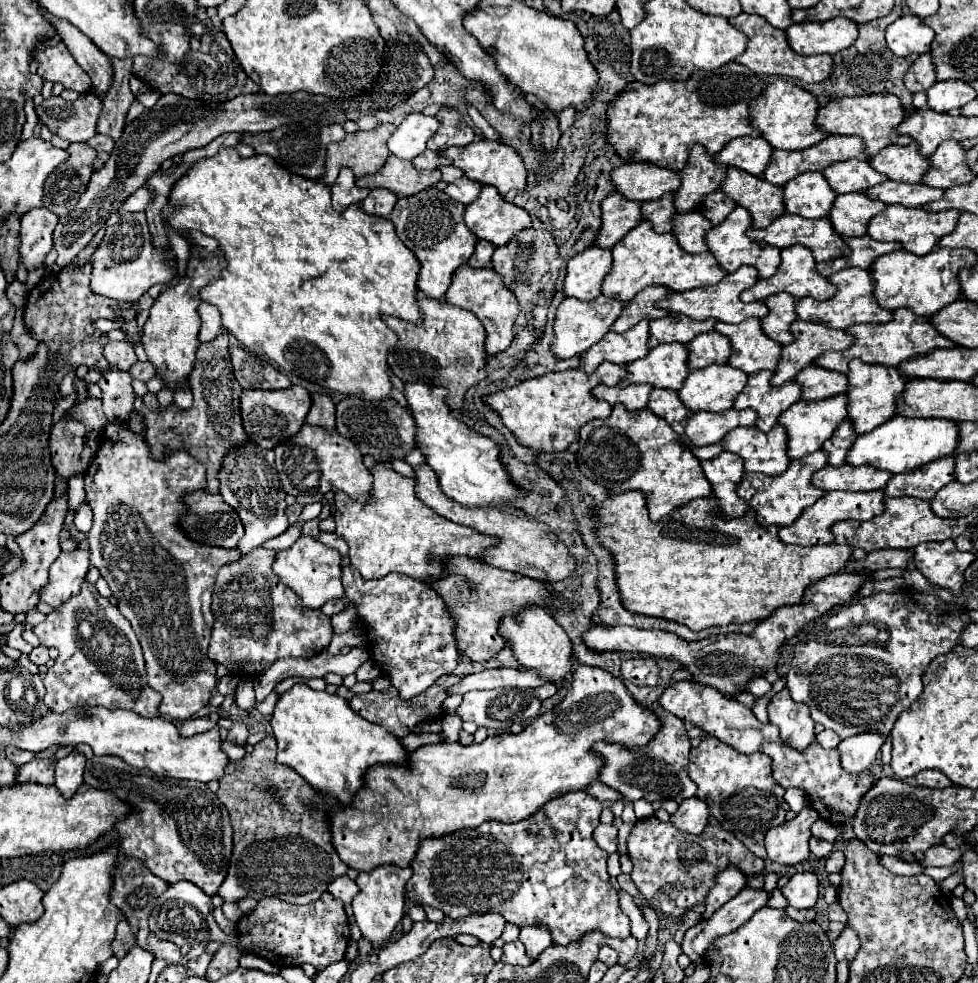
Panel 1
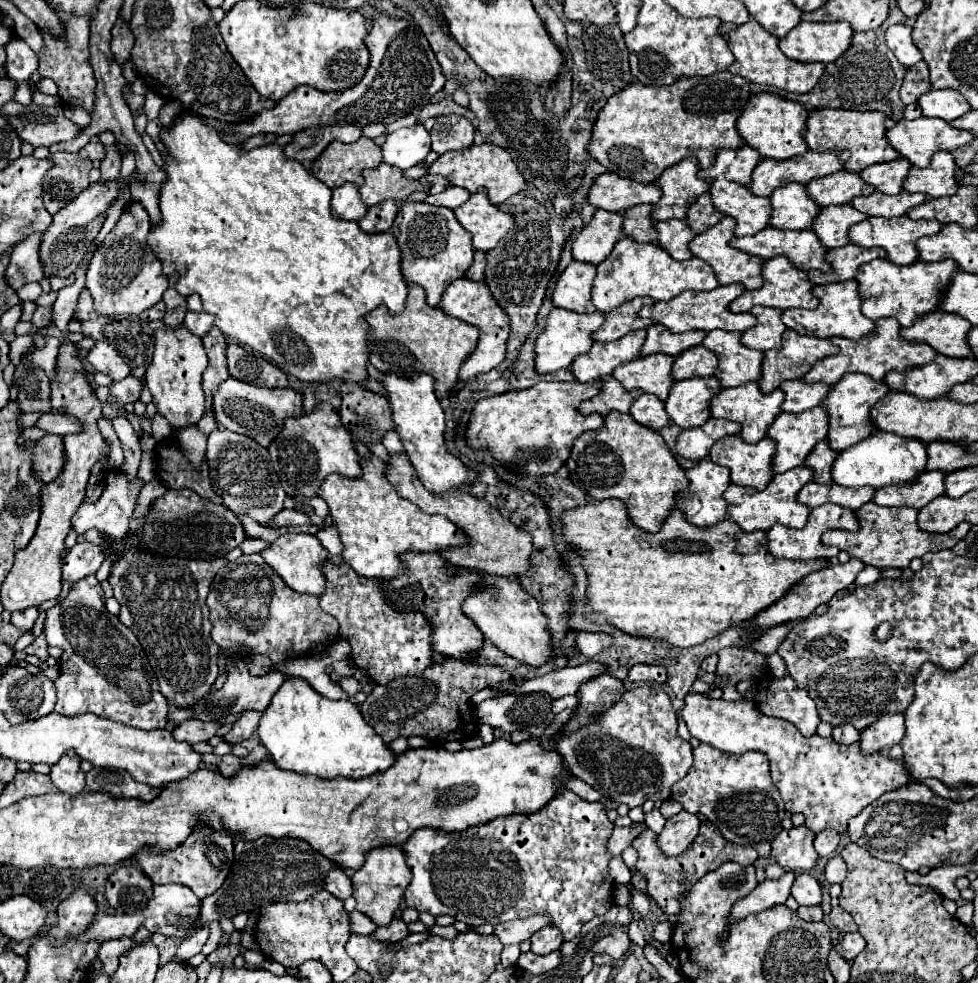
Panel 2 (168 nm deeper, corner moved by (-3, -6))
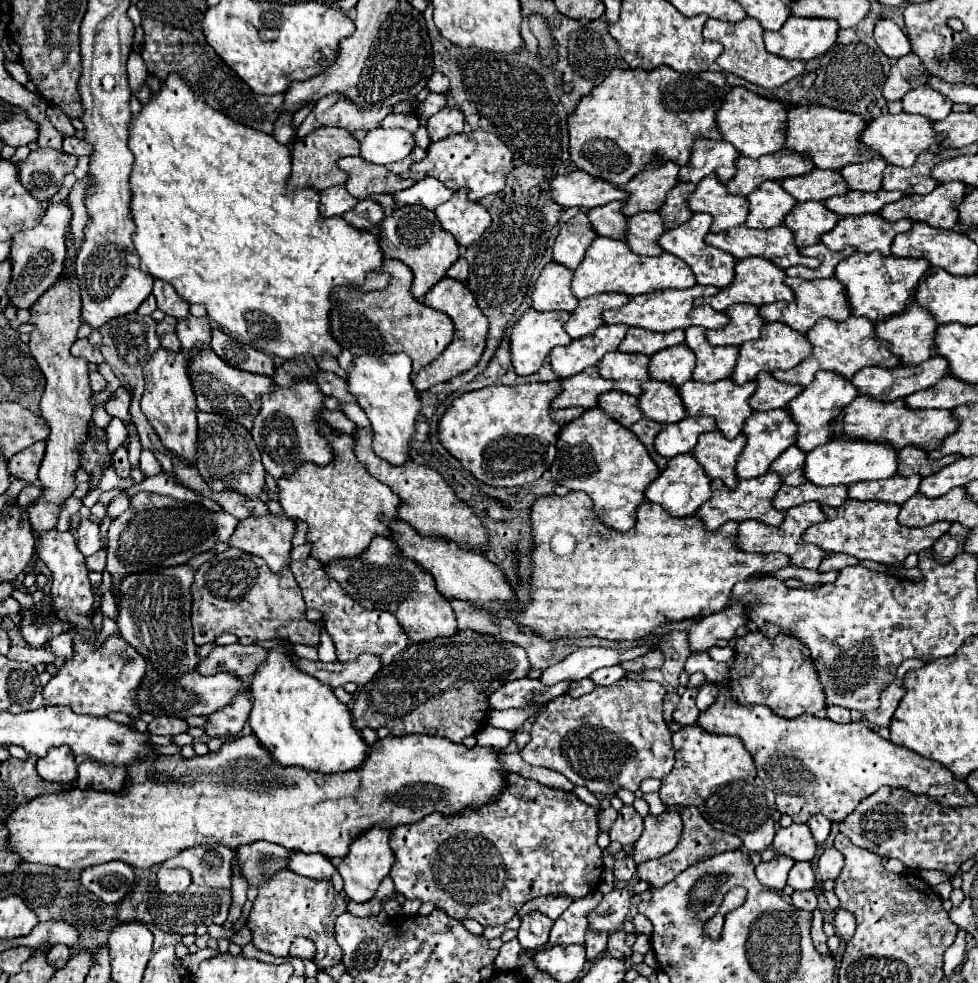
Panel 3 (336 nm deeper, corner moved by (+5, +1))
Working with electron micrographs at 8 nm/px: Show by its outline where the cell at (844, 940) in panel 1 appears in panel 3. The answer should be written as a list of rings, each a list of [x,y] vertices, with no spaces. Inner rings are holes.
[[[839,908],[839,910],[835,912],[833,924],[835,924],[837,936],[839,936],[843,942],[849,942],[849,940],[853,938],[853,934],[855,934],[855,918],[853,918],[853,914],[849,914],[847,910],[841,910],[841,908]]]

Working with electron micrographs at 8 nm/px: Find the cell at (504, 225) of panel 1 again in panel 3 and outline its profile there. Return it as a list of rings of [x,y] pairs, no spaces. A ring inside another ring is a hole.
[[[457,190],[449,202],[435,208],[443,230],[451,232],[461,246],[471,246],[491,224],[491,214],[467,198],[467,190]]]

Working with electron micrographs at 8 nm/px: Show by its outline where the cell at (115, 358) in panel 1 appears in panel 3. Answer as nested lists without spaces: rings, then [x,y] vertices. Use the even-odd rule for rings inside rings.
[[[77,340],[77,342],[71,346],[71,354],[73,354],[73,356],[81,356],[81,358],[85,358],[87,362],[93,362],[93,364],[105,362],[105,358],[101,356],[99,348],[93,346],[93,344],[89,344],[87,340]]]

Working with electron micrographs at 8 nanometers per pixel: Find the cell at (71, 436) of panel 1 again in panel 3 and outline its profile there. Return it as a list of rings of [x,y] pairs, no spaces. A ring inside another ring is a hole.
[[[43,440],[35,442],[33,446],[21,450],[17,456],[9,460],[9,472],[25,482],[35,482],[43,454],[45,454],[45,442]]]

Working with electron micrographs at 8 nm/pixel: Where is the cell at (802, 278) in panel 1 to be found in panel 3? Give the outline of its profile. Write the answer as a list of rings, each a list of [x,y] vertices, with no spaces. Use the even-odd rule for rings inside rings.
[[[745,258],[739,260],[735,266],[735,280],[731,286],[719,290],[719,294],[709,296],[709,298],[701,298],[699,304],[711,304],[715,310],[723,312],[727,310],[731,304],[743,302],[743,304],[755,304],[755,306],[763,306],[763,304],[771,304],[775,300],[783,300],[783,302],[793,302],[793,290],[789,290],[785,286],[785,270],[781,270],[779,266],[773,266],[773,262],[765,262],[765,258]]]

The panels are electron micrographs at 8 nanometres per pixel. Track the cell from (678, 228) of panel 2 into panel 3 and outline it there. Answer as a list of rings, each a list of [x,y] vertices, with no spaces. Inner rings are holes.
[[[639,212],[627,222],[627,244],[639,256],[661,256],[659,236],[665,232],[657,212]]]

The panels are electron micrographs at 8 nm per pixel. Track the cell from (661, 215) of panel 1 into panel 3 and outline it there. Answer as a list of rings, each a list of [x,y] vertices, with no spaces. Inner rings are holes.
[[[609,202],[589,210],[589,220],[599,236],[625,240],[627,216],[623,214],[623,202]]]

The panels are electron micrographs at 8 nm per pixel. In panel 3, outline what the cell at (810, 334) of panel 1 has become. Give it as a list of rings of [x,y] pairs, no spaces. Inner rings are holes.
[[[773,322],[773,324],[765,324],[763,330],[761,330],[761,338],[755,340],[755,342],[745,342],[741,346],[741,354],[739,354],[739,360],[737,360],[737,366],[735,366],[735,372],[733,372],[733,382],[737,384],[745,384],[745,382],[751,382],[757,378],[759,372],[763,370],[789,370],[793,366],[797,366],[799,362],[803,362],[809,354],[813,352],[813,346],[809,346],[809,340],[805,334],[797,334],[793,328],[785,326],[785,324],[779,324],[779,322]]]

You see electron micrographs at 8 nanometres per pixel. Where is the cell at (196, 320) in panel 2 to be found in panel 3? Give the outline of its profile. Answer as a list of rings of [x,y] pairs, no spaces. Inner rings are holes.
[[[155,280],[153,284],[153,296],[157,298],[157,308],[169,316],[175,318],[189,318],[189,304],[185,300],[181,300],[173,286],[169,286],[167,282]]]

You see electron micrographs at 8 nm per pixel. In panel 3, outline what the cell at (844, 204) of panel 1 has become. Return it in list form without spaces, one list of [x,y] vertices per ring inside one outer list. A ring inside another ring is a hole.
[[[803,202],[797,204],[787,216],[785,226],[789,226],[795,234],[795,244],[799,248],[813,246],[821,242],[821,234],[833,230],[839,222],[839,216],[831,210],[825,210],[823,202]]]

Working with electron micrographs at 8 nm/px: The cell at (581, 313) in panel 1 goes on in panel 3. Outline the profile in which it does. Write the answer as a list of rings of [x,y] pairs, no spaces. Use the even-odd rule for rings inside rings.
[[[529,308],[521,316],[521,320],[511,330],[511,360],[519,376],[535,374],[543,366],[543,362],[549,358],[549,352],[555,346],[567,346],[571,342],[569,334],[565,332],[565,322],[569,320],[569,316],[571,316],[569,312],[559,312],[559,310],[537,312],[533,308]]]

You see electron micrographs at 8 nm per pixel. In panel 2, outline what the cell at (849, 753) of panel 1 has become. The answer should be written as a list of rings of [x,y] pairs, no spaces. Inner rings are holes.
[[[885,713],[873,725],[861,731],[861,749],[863,753],[887,751],[893,745],[901,743],[903,733],[903,713]]]

